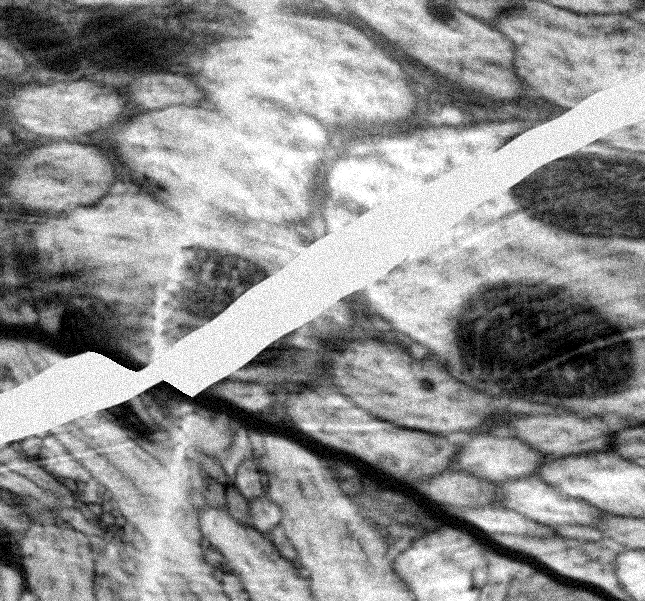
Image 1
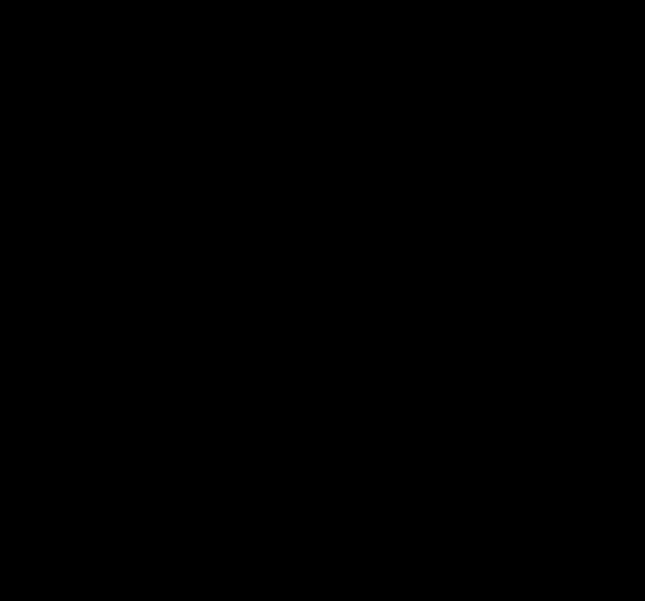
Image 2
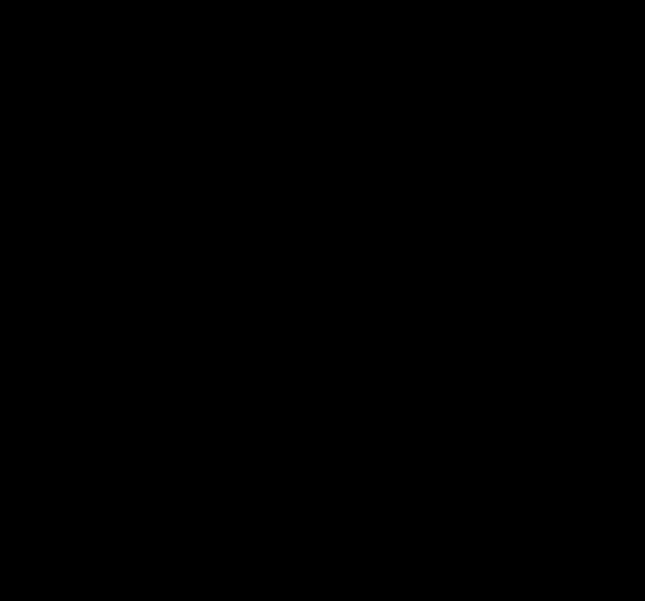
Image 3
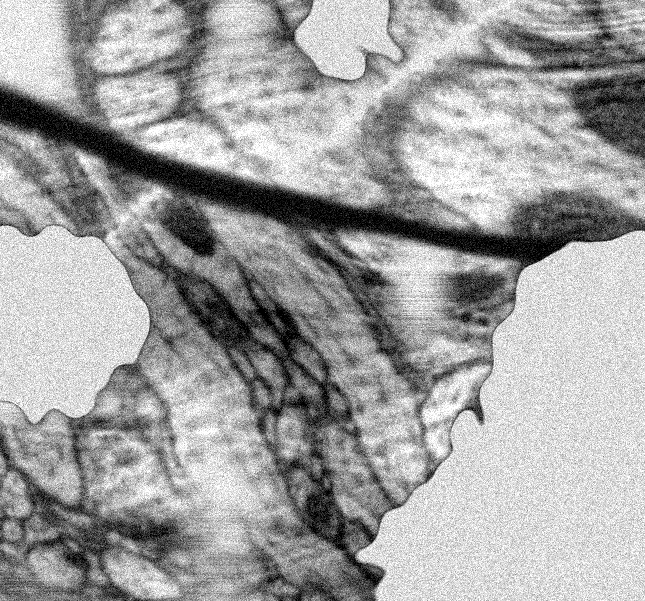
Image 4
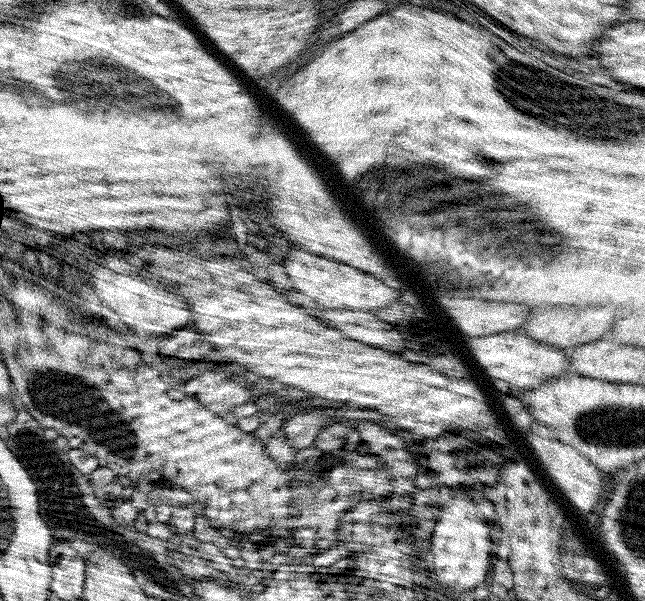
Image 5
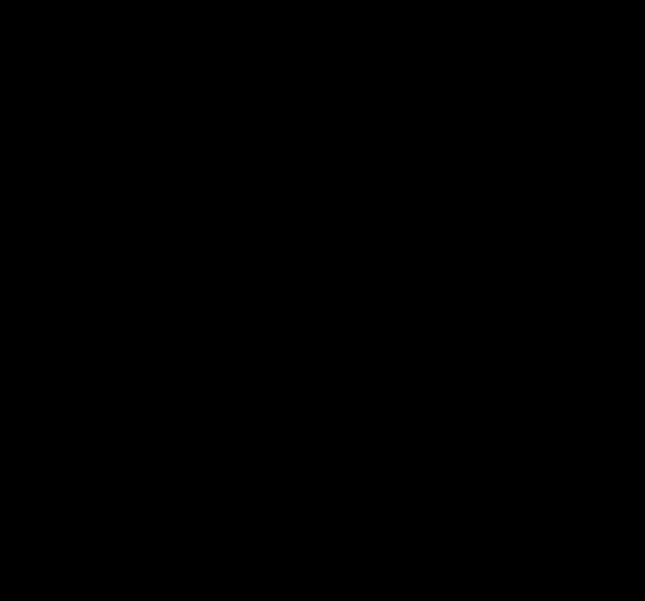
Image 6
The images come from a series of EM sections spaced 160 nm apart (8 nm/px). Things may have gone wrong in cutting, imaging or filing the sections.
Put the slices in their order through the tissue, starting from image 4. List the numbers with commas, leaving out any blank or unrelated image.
4, 1, 5

